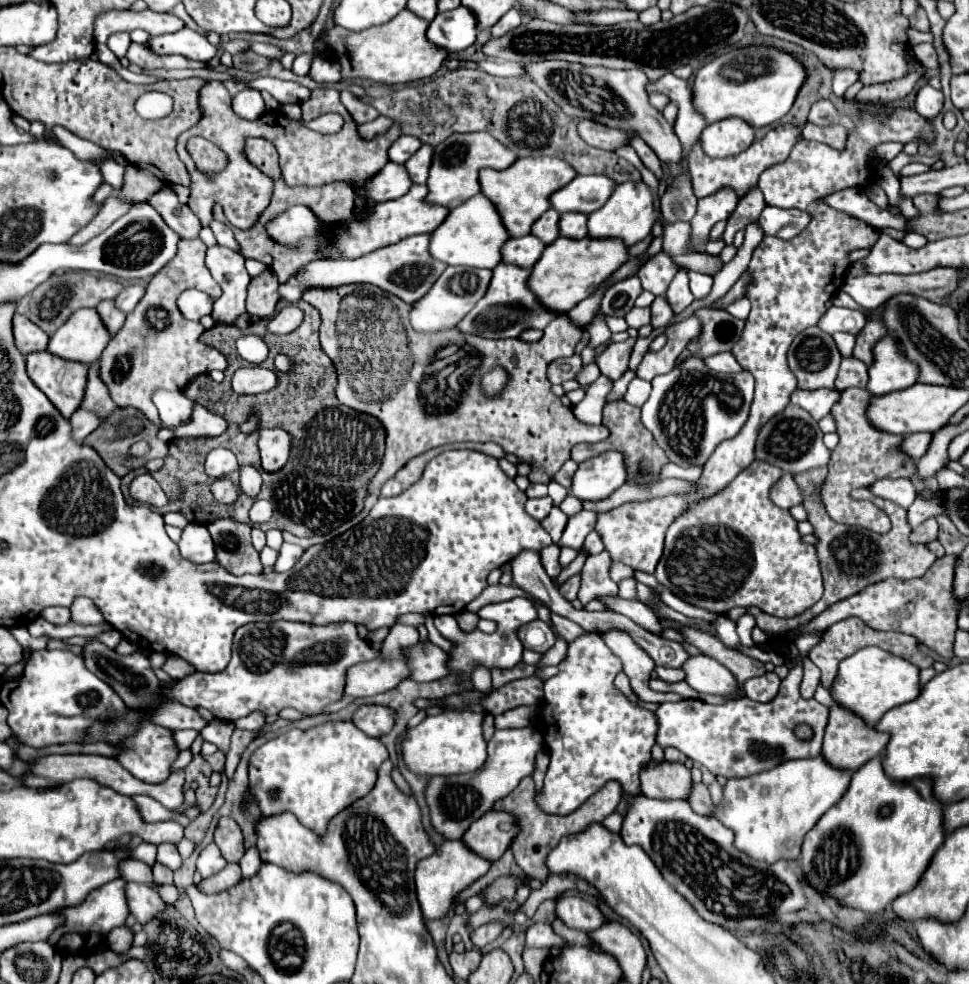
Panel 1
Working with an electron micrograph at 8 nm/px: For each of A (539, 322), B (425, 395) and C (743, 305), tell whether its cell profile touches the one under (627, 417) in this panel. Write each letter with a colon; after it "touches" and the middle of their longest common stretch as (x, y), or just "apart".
A: apart
B: touches (592, 442)
C: apart

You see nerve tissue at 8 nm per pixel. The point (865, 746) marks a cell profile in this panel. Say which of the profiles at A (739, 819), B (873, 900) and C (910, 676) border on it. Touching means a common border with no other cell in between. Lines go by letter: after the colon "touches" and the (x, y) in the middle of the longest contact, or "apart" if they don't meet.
A: touches (834, 766)
B: touches (866, 761)
C: touches (849, 710)

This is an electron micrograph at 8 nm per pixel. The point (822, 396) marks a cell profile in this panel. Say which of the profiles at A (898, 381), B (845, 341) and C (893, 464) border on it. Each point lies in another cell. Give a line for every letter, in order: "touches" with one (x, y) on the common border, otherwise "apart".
A: apart
B: apart
C: touches (835, 402)

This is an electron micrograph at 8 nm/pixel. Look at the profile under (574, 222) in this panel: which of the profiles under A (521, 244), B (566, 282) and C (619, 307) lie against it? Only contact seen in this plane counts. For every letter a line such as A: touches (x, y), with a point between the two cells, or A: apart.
A: apart
B: touches (571, 238)
C: apart

